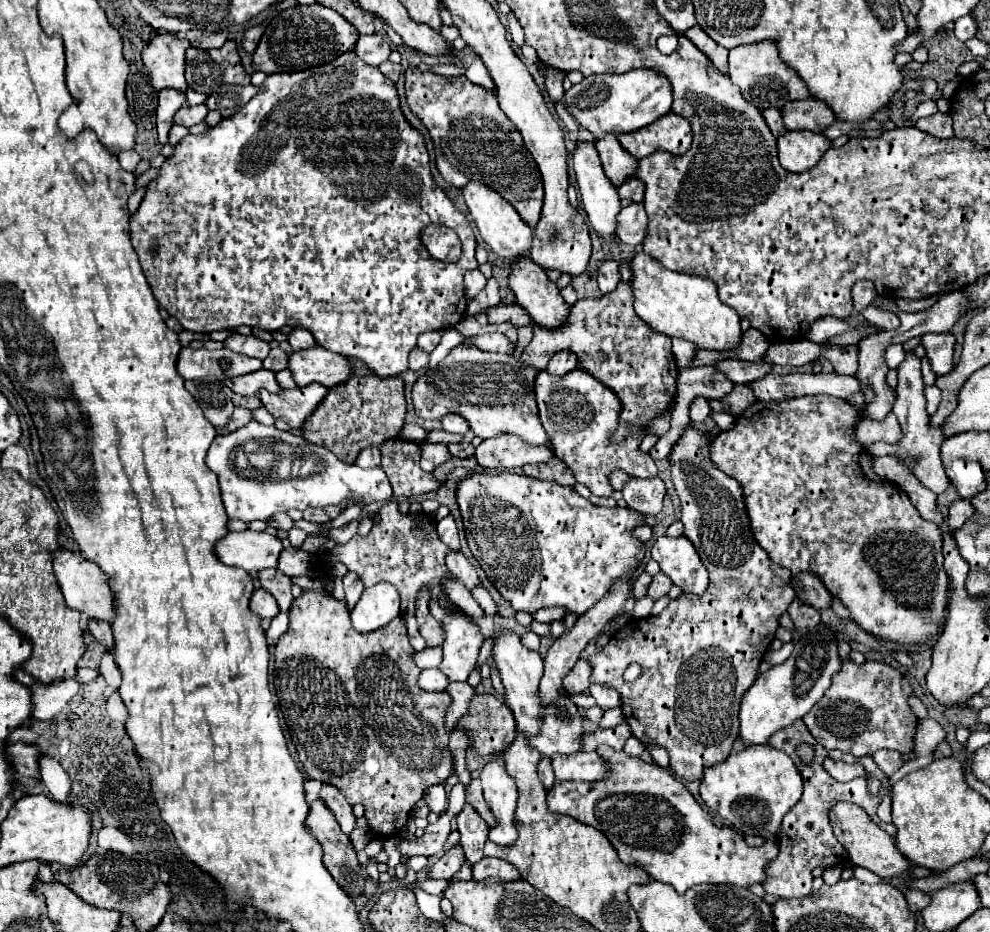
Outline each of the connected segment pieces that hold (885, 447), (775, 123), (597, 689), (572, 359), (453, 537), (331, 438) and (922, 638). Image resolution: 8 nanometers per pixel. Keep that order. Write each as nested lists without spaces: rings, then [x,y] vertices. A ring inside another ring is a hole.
[[[913,350],[905,352],[905,360],[897,368],[899,374],[899,386],[897,386],[897,400],[893,404],[893,412],[899,418],[899,424],[903,428],[903,438],[895,445],[875,442],[867,446],[867,452],[871,456],[895,455],[901,456],[903,462],[909,466],[909,470],[919,478],[919,482],[929,488],[935,494],[943,494],[949,488],[949,478],[943,470],[941,458],[939,458],[939,446],[943,442],[941,438],[941,428],[933,428],[929,424],[929,414],[927,414],[927,400],[925,400],[925,384],[921,378],[921,358],[915,356]]]
[[[777,108],[761,110],[761,116],[765,118],[765,122],[767,122],[767,126],[769,126],[769,130],[771,130],[773,136],[781,136],[781,134],[787,132],[787,130],[783,128],[783,118],[781,118],[781,114],[779,114]]]
[[[591,684],[589,688],[591,696],[597,700],[597,706],[601,706],[603,710],[609,710],[609,708],[617,708],[619,706],[619,692],[613,688],[613,686],[605,686],[605,684]]]
[[[569,350],[553,354],[553,358],[547,364],[547,372],[553,374],[553,376],[563,376],[563,374],[575,370],[575,368],[577,368],[577,356]]]
[[[445,516],[443,520],[437,522],[437,534],[439,538],[449,546],[449,550],[459,550],[459,536],[457,536],[457,526],[453,516]]]
[[[353,376],[341,386],[333,386],[323,398],[321,406],[309,416],[309,422],[301,426],[301,436],[311,442],[325,446],[345,464],[353,464],[357,454],[367,448],[379,448],[383,442],[397,438],[407,414],[407,402],[403,394],[403,378],[375,378],[375,376]]]
[[[829,395],[801,396],[791,400],[773,400],[773,402],[755,402],[747,408],[747,412],[739,414],[735,418],[735,424],[731,430],[721,432],[711,442],[711,462],[719,466],[725,474],[735,478],[743,488],[745,508],[749,514],[749,526],[753,530],[753,538],[757,544],[769,554],[769,558],[791,570],[791,574],[799,572],[813,572],[821,578],[825,588],[831,592],[833,598],[841,600],[845,608],[851,612],[851,618],[869,634],[895,640],[901,644],[923,644],[931,636],[937,634],[937,630],[943,624],[945,616],[945,600],[947,600],[947,574],[943,568],[943,554],[941,554],[941,530],[939,526],[925,522],[917,508],[911,504],[909,496],[893,482],[881,480],[873,470],[873,458],[865,452],[865,448],[859,444],[855,436],[855,426],[863,418],[863,410],[855,408],[846,400]]]

